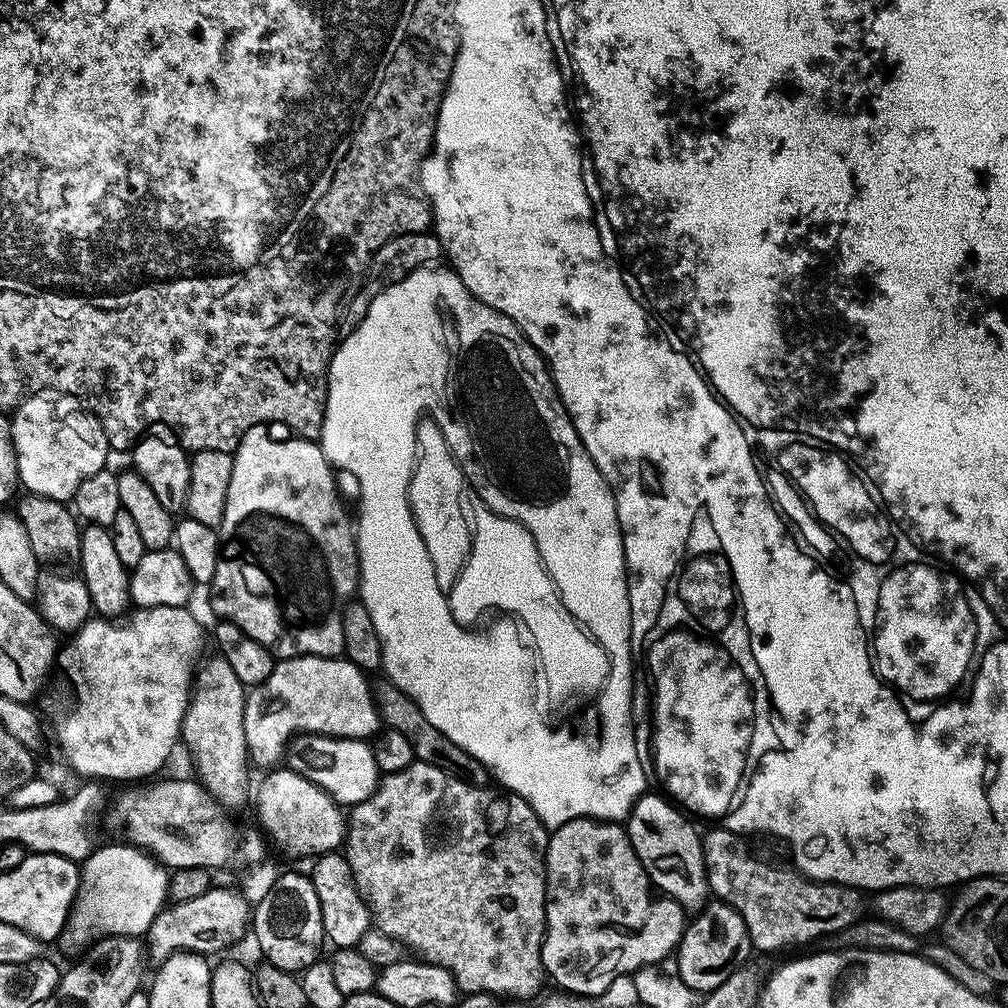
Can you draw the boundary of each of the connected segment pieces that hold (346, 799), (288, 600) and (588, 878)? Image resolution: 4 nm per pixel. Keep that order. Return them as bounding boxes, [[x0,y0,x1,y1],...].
[[286,735,382,806],[210,424,360,658],[540,818,686,997]]

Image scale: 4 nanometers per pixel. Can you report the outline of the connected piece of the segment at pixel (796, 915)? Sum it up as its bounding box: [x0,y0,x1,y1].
[702,826,865,953]

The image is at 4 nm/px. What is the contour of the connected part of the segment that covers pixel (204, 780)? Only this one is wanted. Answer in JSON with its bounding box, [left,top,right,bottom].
[182,654,250,806]

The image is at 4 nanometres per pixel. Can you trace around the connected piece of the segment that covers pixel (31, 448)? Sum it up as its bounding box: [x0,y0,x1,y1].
[10,394,110,502]

